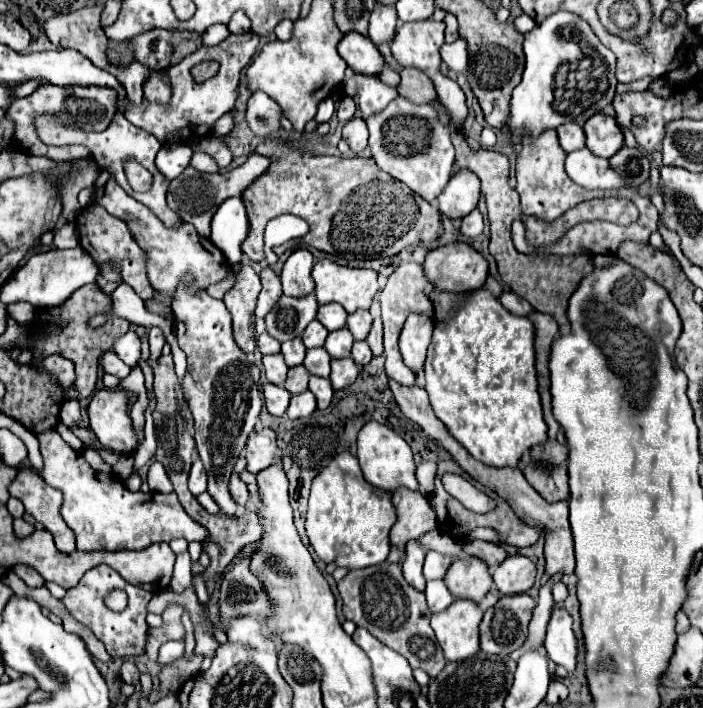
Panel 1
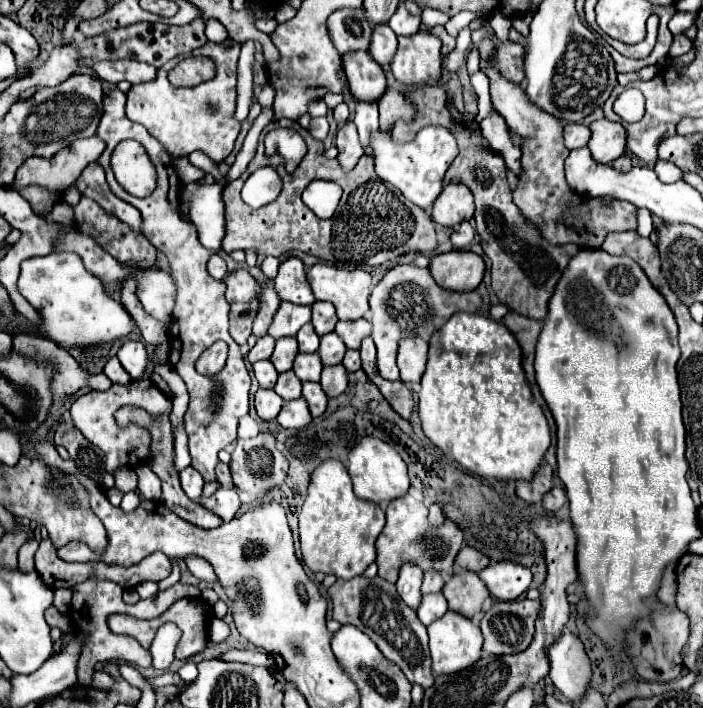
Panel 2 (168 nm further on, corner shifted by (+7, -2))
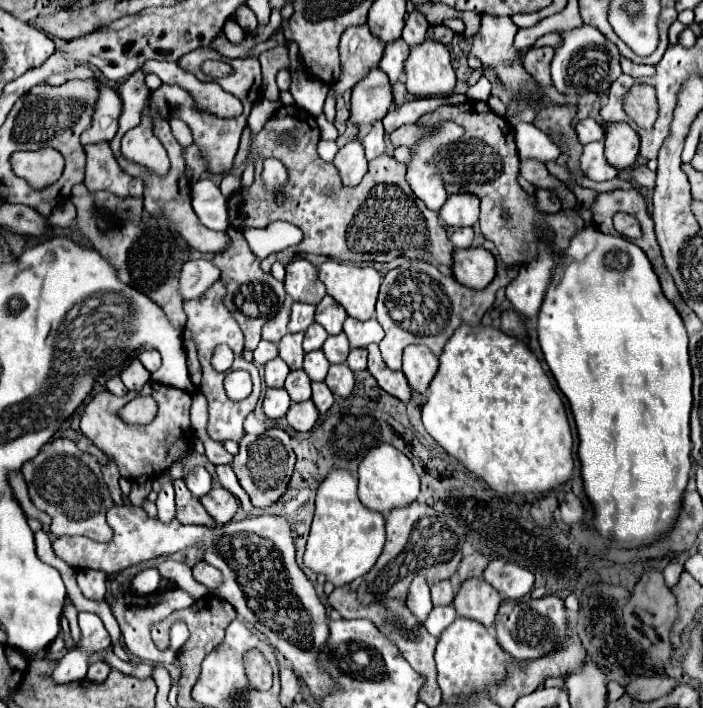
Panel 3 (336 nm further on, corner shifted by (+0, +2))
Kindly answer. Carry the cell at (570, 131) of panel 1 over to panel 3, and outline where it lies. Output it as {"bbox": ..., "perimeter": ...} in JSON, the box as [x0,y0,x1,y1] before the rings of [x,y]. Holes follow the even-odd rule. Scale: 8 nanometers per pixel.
{"bbox":[576,118,604,144],"perimeter":[[[586,118],[586,120],[580,120],[576,124],[576,134],[578,134],[578,140],[582,144],[588,144],[588,142],[596,142],[596,140],[602,140],[604,138],[604,130],[602,126],[592,120],[592,118]]]}

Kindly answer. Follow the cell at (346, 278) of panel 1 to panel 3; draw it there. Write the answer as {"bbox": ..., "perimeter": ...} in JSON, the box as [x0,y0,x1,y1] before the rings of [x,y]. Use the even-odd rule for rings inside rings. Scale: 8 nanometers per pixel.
{"bbox":[320,260,382,322],"perimeter":[[[326,260],[320,266],[320,280],[324,282],[328,294],[344,306],[348,316],[362,322],[374,316],[374,306],[382,282],[378,270]]]}

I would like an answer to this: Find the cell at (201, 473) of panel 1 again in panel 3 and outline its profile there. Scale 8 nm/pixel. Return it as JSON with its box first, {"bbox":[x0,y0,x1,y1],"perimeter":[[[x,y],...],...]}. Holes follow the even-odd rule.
{"bbox":[184,466,212,498],"perimeter":[[[202,466],[192,468],[192,470],[184,476],[184,482],[186,482],[188,490],[190,490],[196,498],[200,498],[200,496],[204,496],[204,494],[208,494],[208,492],[212,490],[212,476],[210,476],[208,470],[202,468]]]}

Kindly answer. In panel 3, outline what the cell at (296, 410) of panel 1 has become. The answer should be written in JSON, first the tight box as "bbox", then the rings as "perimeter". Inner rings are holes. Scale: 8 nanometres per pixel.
{"bbox":[286,400,318,432],"perimeter":[[[306,400],[306,402],[298,402],[298,404],[292,404],[288,414],[286,414],[286,420],[288,424],[298,430],[298,432],[308,432],[312,430],[312,426],[316,424],[318,420],[318,410],[314,406],[312,400]]]}

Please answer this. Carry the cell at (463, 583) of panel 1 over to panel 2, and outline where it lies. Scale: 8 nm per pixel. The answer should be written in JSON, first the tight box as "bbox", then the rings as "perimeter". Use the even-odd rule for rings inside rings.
{"bbox":[443,570,489,618],"perimeter":[[[463,570],[453,574],[445,582],[443,596],[449,602],[449,610],[461,612],[463,616],[471,618],[481,608],[481,604],[489,598],[489,590],[485,588],[483,580],[477,574]]]}

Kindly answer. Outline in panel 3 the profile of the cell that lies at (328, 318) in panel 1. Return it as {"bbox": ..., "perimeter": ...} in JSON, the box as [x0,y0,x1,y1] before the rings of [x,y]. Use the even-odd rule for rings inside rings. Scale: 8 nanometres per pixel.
{"bbox":[316,296,346,334],"perimeter":[[[324,296],[316,306],[316,322],[322,324],[328,334],[340,334],[346,316],[346,310],[332,296]]]}

